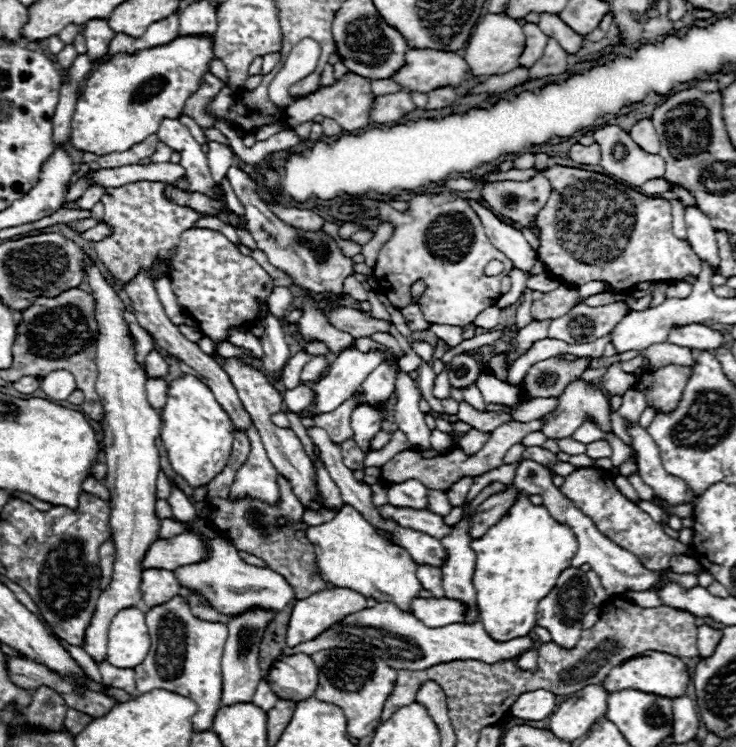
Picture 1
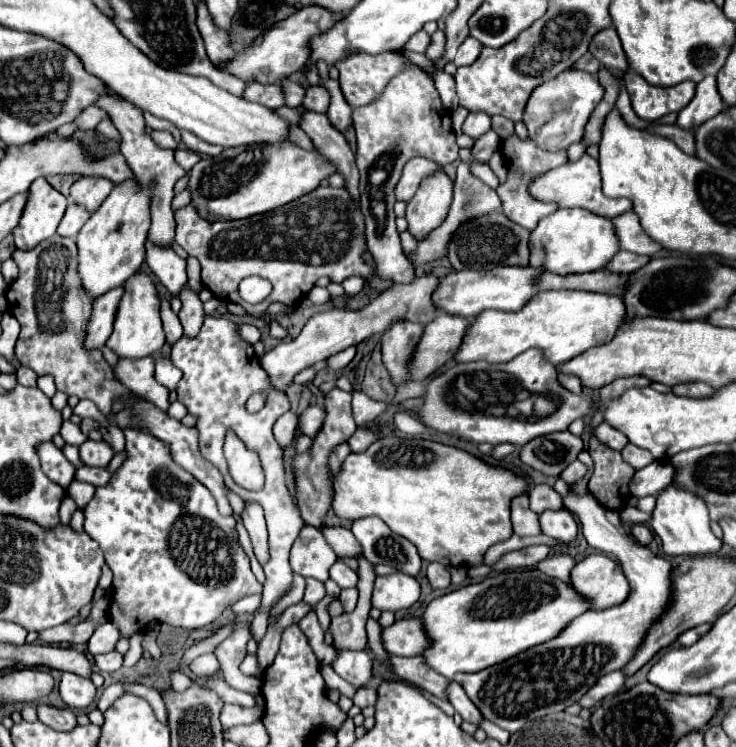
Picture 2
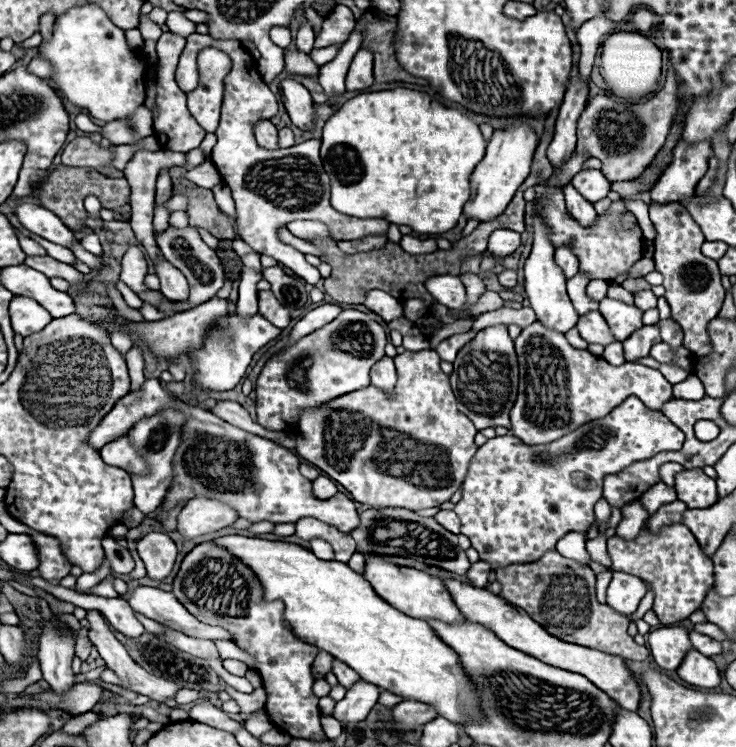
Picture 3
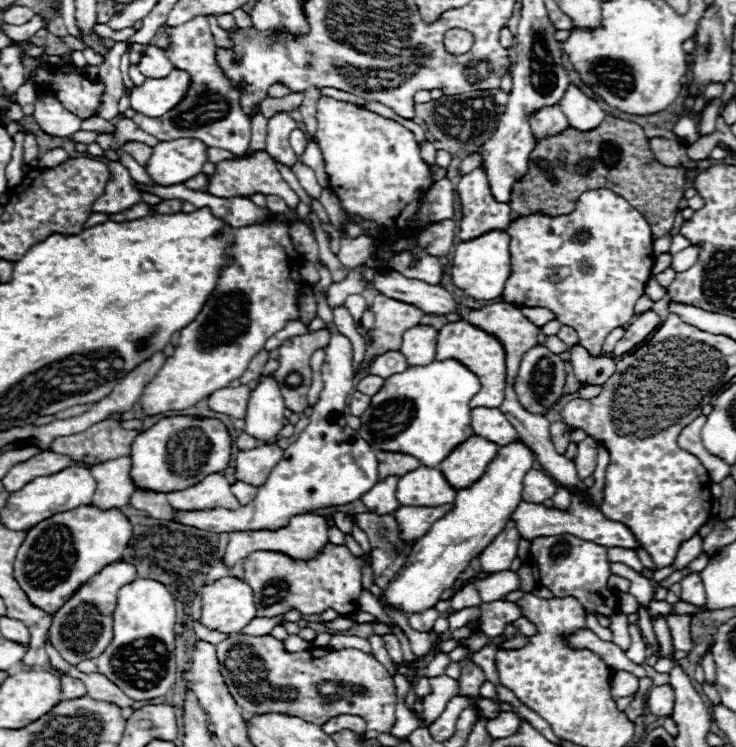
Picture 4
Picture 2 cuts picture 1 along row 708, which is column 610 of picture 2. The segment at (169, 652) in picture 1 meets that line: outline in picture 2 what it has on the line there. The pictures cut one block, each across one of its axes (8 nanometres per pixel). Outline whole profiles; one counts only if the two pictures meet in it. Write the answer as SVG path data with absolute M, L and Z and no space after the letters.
M584 154L578 162L570 162L564 164L556 170L548 170L546 174L536 176L530 186L528 192L542 202L554 202L558 204L558 208L586 208L598 216L606 216L606 218L616 218L628 210L632 210L632 202L628 198L608 198L602 192L602 176L600 176L600 168L598 168L598 160L590 158L588 154Z

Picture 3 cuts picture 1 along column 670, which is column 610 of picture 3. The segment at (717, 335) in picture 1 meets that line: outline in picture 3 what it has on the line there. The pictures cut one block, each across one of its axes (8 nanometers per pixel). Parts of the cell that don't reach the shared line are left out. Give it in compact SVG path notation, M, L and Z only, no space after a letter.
M598 310L580 316L576 328L580 330L580 336L582 336L588 344L602 344L602 346L608 346L608 344L616 342L616 338L612 336L612 332L610 332L606 320L602 318L602 314L600 314Z

